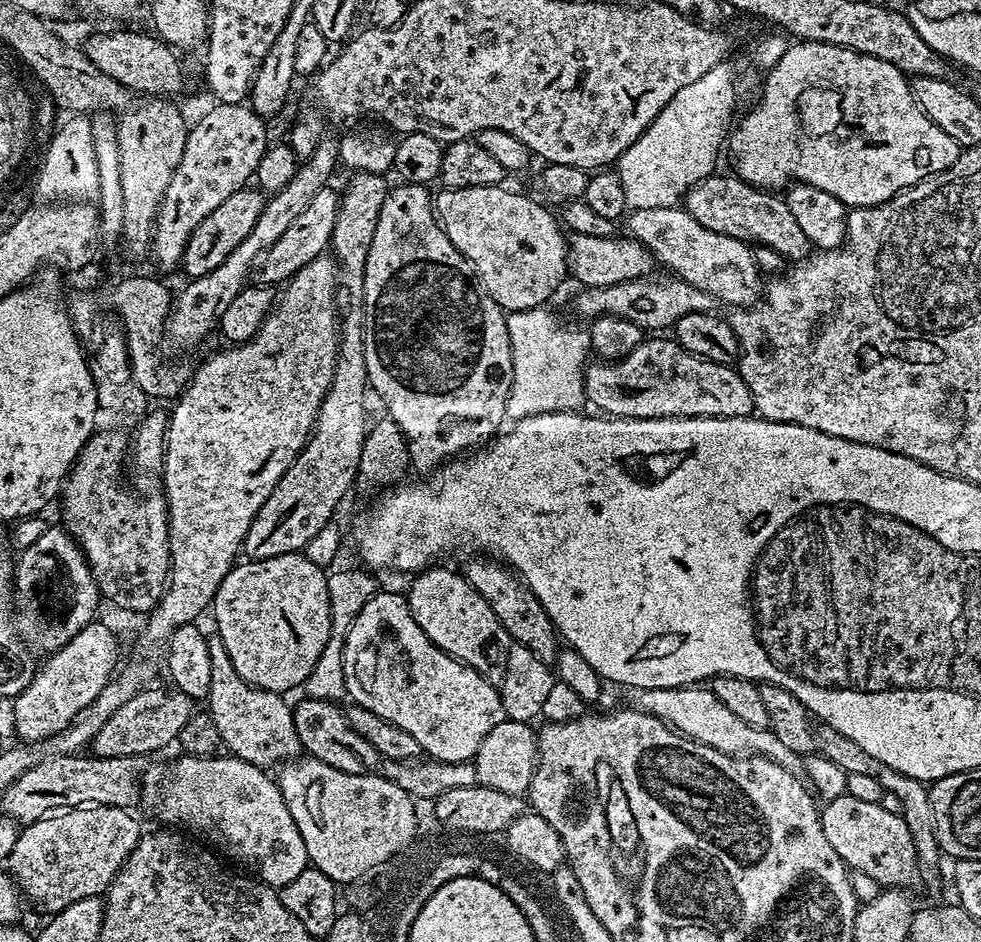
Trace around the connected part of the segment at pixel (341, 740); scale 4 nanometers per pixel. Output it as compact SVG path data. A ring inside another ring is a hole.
M300 698L300 701L295 701L292 717L294 718L294 726L298 730L301 749L309 757L320 759L327 766L332 766L334 770L345 771L346 774L366 775L375 773L381 767L382 757L378 754L378 750L374 750L374 746L370 746L370 742L366 742L366 738L362 738L362 734L358 734L358 730L354 730L354 726L350 726L345 709L340 707L339 703L331 700Z

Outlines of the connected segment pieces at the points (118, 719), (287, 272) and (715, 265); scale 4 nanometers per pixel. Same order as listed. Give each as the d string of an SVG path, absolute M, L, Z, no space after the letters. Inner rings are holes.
M149 686L139 692L126 706L121 706L117 712L106 721L106 726L98 730L90 745L91 755L102 758L122 758L131 756L148 756L167 744L175 745L180 739L182 726L190 722L194 711L194 702L186 694L169 690L167 687Z
M329 186L318 190L318 194L314 194L310 201L310 206L306 206L306 210L302 210L302 214L294 218L292 225L283 232L282 238L278 238L278 242L274 242L274 246L270 246L264 253L258 264L258 273L260 272L261 278L264 279L261 281L265 285L283 285L292 279L295 272L302 270L302 266L314 262L314 258L329 251L334 232L334 218L338 218L340 209L340 197L334 188Z
M684 206L674 208L633 208L627 213L628 228L631 239L638 241L646 250L652 253L653 261L665 264L671 275L678 280L686 281L690 286L702 290L713 301L721 300L729 304L729 309L739 310L750 308L762 296L762 273L755 262L753 249L745 241L730 238L726 234L714 233L693 218Z

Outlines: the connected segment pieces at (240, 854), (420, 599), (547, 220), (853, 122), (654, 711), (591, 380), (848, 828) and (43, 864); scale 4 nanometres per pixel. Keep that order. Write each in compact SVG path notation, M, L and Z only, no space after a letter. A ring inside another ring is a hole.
M231 754L209 760L186 755L181 755L179 759L165 770L160 780L160 816L168 823L165 825L189 828L184 830L211 846L217 853L225 857L228 855L227 859L233 865L241 864L236 866L255 874L277 890L286 882L294 882L294 878L298 878L298 874L309 867L306 845L298 832L298 826L283 801L277 781L271 775L268 777L269 773L265 769Z
M440 567L425 568L406 591L414 622L422 626L426 638L430 638L434 646L482 674L486 682L499 686L506 678L506 658L510 658L514 642L510 634L506 634L506 626L498 622L498 614L490 610L486 598L470 586L468 579L459 571Z
M478 186L437 191L434 207L450 242L474 266L480 285L505 313L541 307L563 282L564 275L569 275L565 229L538 201L511 192L508 186Z
M802 40L789 43L786 54L782 54L778 66L767 69L765 76L768 77L764 80L764 89L760 92L760 101L757 102L756 108L750 109L741 120L739 117L738 123L731 129L726 141L726 156L732 159L731 171L741 180L747 184L753 184L756 188L784 190L793 182L799 182L814 186L818 190L826 190L826 194L834 194L834 198L838 198L846 206L869 208L886 202L891 196L897 196L905 188L913 188L916 184L928 179L929 176L937 176L954 163L962 151L960 144L954 142L954 138L950 138L950 134L938 130L938 126L934 126L934 122L930 122L927 114L920 109L912 93L909 77L905 76L903 72L899 72L890 62L882 62L882 58L862 56L849 48L823 44L817 40Z
M689 686L686 688L646 688L635 693L635 707L641 712L657 716L670 728L675 728L691 740L714 746L731 756L765 756L768 760L778 762L784 768L792 768L794 757L792 751L782 746L779 738L774 738L772 729L746 726L742 718L737 718L731 710L726 710L718 698L714 698L711 687Z
M646 338L634 350L630 350L630 354L626 354L620 360L611 362L595 362L589 363L584 370L584 395L589 405L593 404L593 409L599 410L601 413L607 414L612 418L623 418L626 420L653 420L654 418L662 418L663 416L681 416L682 418L722 418L729 420L730 418L748 418L753 415L752 395L750 394L750 386L746 386L746 382L740 377L739 371L731 364L719 364L716 361L704 360L693 353L688 353L686 349L676 342L675 339L656 340L660 338Z
M845 794L823 805L820 821L830 846L838 850L838 854L851 871L870 874L870 878L874 878L874 882L878 882L884 888L908 886L904 884L917 879L914 842L911 841L910 832L902 816L890 814L890 810L886 810L880 803L858 802L858 798L850 798Z
M94 804L61 810L45 816L42 820L35 820L33 824L23 825L19 829L14 850L8 859L7 871L21 893L27 899L29 896L38 907L45 908L48 914L58 913L74 902L82 902L82 898L103 897L142 835L142 827L140 828L139 822L131 816L132 814L126 808Z

